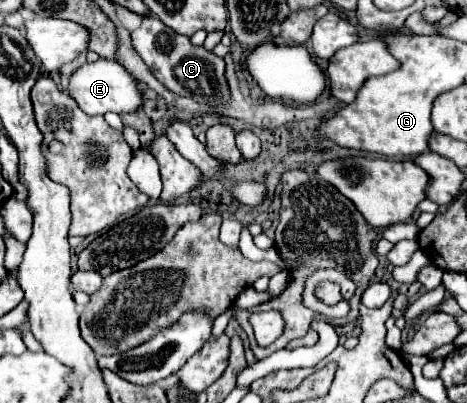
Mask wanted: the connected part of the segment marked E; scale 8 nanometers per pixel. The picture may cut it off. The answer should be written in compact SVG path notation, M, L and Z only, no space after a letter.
M103 58L93 64L85 64L77 72L73 72L69 80L69 94L73 100L77 100L81 110L85 110L91 116L105 112L115 112L115 114L137 112L139 108L143 108L145 102L143 92L137 88L137 80L119 62Z

